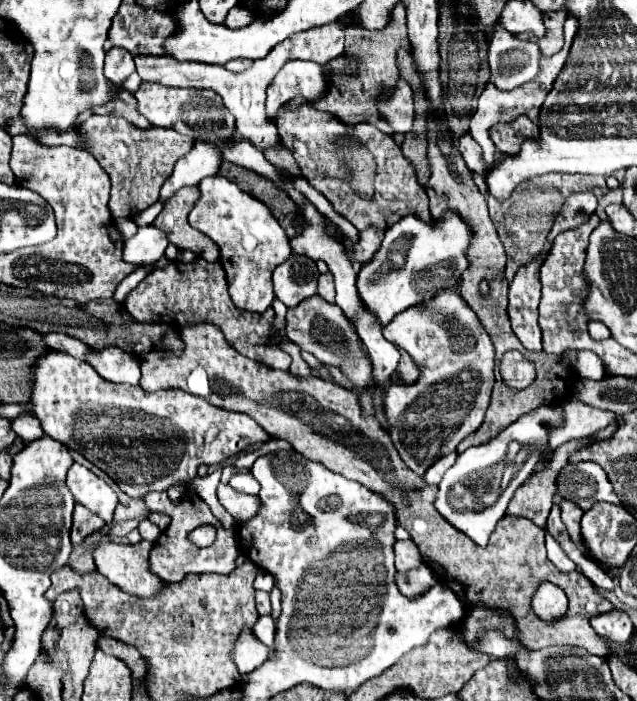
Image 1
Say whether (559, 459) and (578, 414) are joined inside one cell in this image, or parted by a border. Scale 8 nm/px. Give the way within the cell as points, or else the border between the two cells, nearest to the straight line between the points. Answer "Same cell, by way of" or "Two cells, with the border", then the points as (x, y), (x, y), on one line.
Two cells, with the border (552, 451), (555, 451), (567, 442), (597, 435), (597, 432), (605, 431), (609, 424), (618, 423)

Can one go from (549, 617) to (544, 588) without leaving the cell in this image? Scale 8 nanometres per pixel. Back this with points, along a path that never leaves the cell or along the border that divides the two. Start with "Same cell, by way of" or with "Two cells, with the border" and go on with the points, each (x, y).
Same cell, by way of (542, 603)

